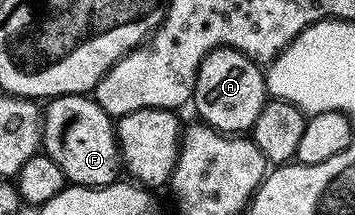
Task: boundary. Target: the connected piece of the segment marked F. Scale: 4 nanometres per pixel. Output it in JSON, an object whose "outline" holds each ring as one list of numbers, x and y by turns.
{"outline":[[66,93,64,97,53,97,46,102,42,110,43,115,43,140,42,152,61,167,68,182,72,185,85,185,88,187,102,187,113,185,121,177,121,158,119,156,119,138,117,125,113,118,95,102,94,96,81,93]]}

